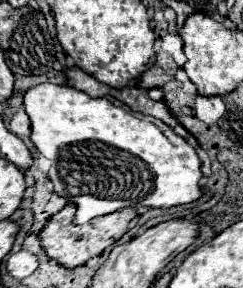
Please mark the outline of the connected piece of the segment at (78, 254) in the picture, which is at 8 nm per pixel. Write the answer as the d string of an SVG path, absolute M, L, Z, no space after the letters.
M66 204L58 214L50 216L50 220L46 222L46 226L42 228L42 232L38 234L44 252L48 254L48 258L56 260L62 266L68 268L76 268L80 264L86 264L90 258L102 254L108 246L114 246L126 232L128 232L128 224L130 220L136 216L136 212L132 208L122 208L118 212L106 214L106 216L98 216L92 218L90 222L82 224L82 226L74 226L72 218L74 218L74 204Z

